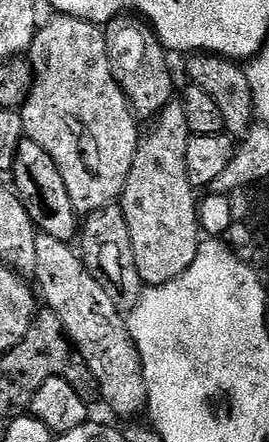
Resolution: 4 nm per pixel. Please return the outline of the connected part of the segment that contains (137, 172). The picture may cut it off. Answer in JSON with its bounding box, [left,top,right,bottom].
[121,100,201,287]

